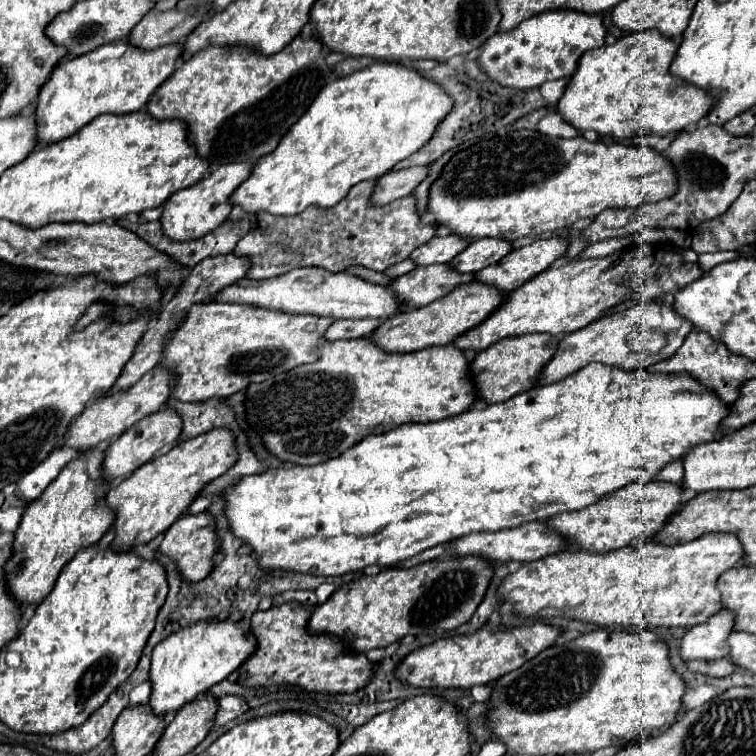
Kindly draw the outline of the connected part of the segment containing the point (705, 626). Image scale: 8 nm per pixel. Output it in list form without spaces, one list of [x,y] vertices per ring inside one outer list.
[[[721,609],[717,611],[717,615],[711,615],[705,623],[687,629],[679,647],[681,659],[723,659],[727,651],[727,637],[731,633],[729,627],[733,627],[733,617],[729,615],[729,611]]]

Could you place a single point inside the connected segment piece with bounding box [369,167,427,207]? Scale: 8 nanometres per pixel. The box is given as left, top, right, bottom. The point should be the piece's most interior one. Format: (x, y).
(396, 184)

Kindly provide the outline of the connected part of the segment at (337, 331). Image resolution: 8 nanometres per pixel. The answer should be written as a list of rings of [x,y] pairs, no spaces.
[[[337,319],[329,325],[323,339],[337,341],[337,339],[359,339],[371,335],[379,327],[379,319]]]

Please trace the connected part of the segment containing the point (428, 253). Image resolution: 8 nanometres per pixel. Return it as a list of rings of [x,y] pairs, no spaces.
[[[447,235],[447,237],[433,237],[425,245],[417,247],[411,253],[411,261],[415,265],[433,265],[433,263],[447,263],[453,259],[457,253],[461,253],[469,245],[467,239],[461,239],[457,235]]]

